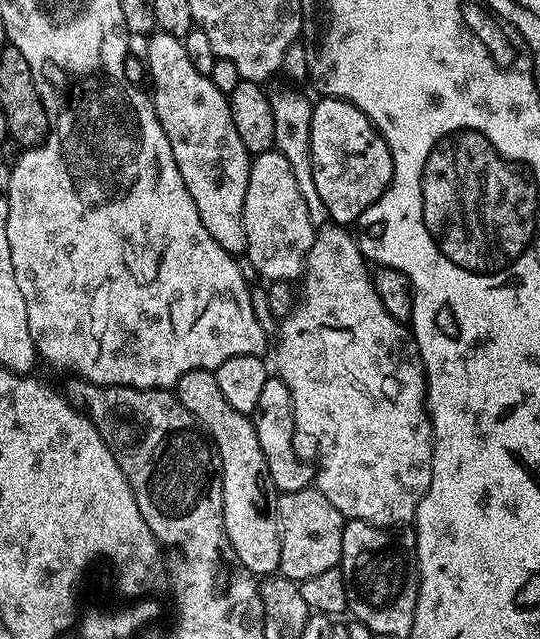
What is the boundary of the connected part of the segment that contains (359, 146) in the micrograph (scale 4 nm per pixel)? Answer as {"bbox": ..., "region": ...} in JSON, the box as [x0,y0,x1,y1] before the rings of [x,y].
{"bbox":[310,97,394,225],"region":[[[322,97],[313,104],[311,113],[310,156],[312,157],[312,177],[316,177],[316,189],[320,193],[320,201],[324,201],[326,214],[335,224],[354,225],[375,201],[390,187],[394,176],[392,153],[378,128],[371,123],[356,105],[345,99]]]}

